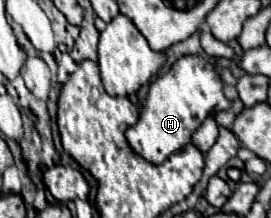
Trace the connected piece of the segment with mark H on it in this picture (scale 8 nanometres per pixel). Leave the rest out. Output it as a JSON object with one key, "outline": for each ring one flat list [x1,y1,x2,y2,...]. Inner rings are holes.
{"outline":[[183,55,179,57,171,69,159,75,147,91,143,107,139,111,139,119,125,131,125,139,129,141,133,153,143,157,153,165,161,165,169,155,183,151,193,133,201,127,207,117,217,115,219,111,231,109,231,99,223,93,223,79,219,77,213,63,209,63,201,55]]}

